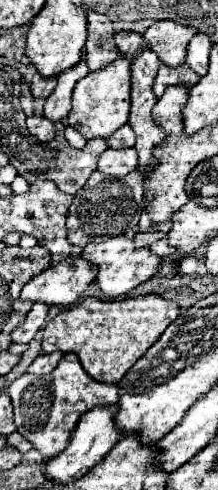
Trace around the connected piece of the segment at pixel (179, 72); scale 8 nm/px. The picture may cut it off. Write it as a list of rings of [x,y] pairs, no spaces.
[[[161,65],[159,75],[155,77],[155,83],[153,83],[153,93],[159,97],[159,95],[163,95],[163,91],[167,87],[175,87],[175,85],[191,89],[197,81],[199,81],[199,77],[187,65],[179,65],[179,67],[163,67]]]

